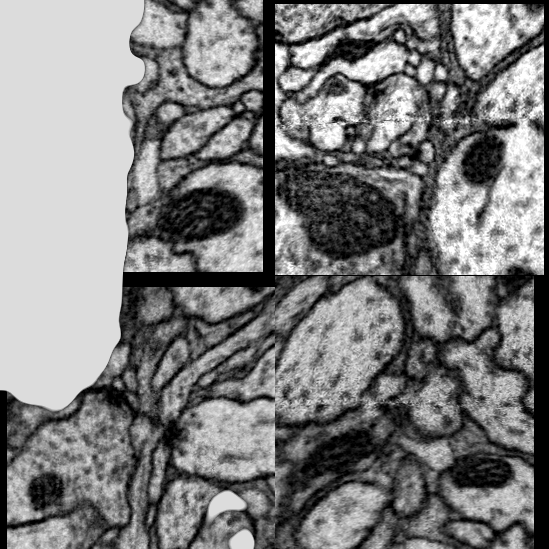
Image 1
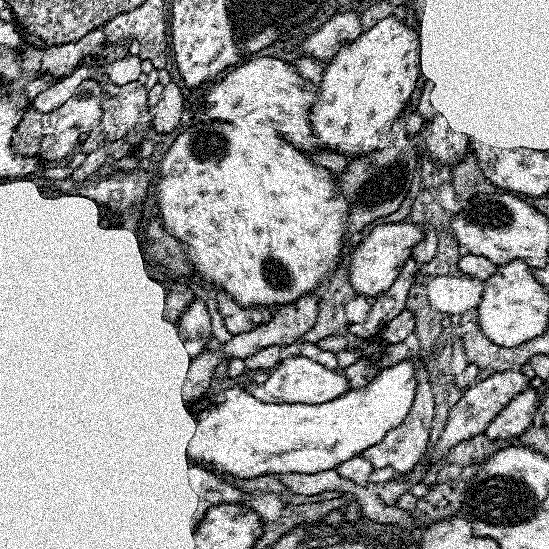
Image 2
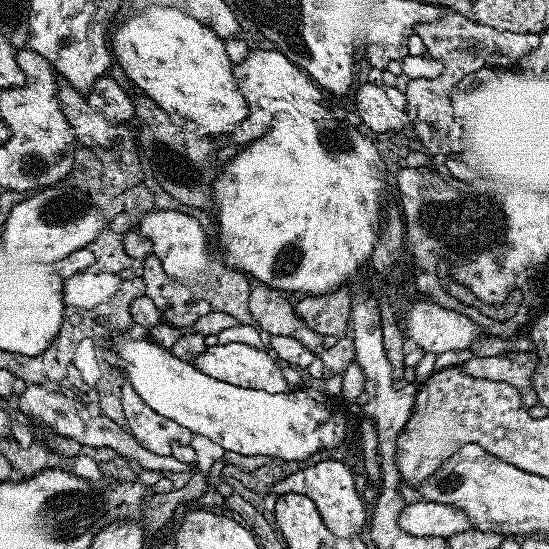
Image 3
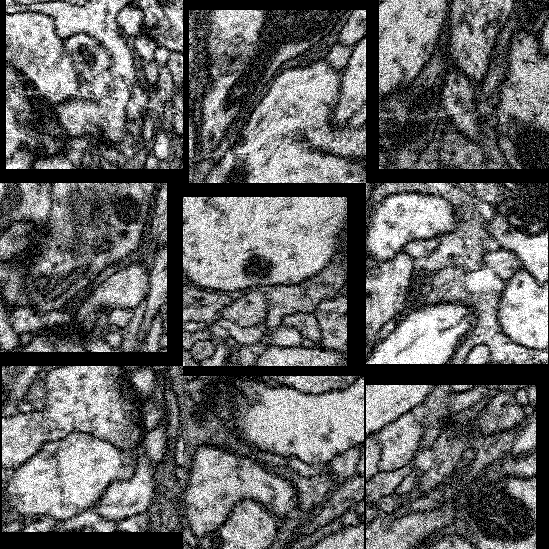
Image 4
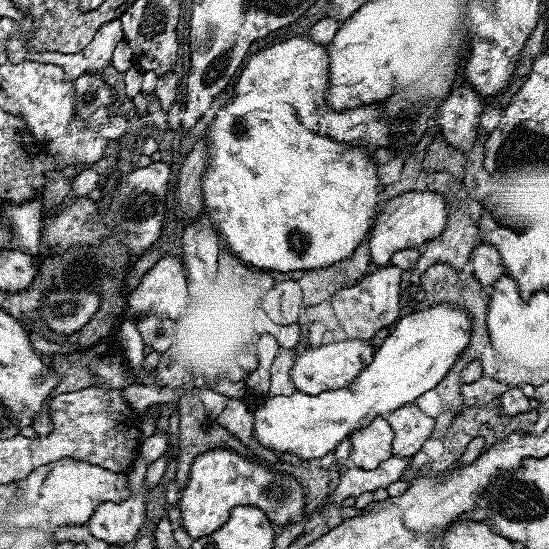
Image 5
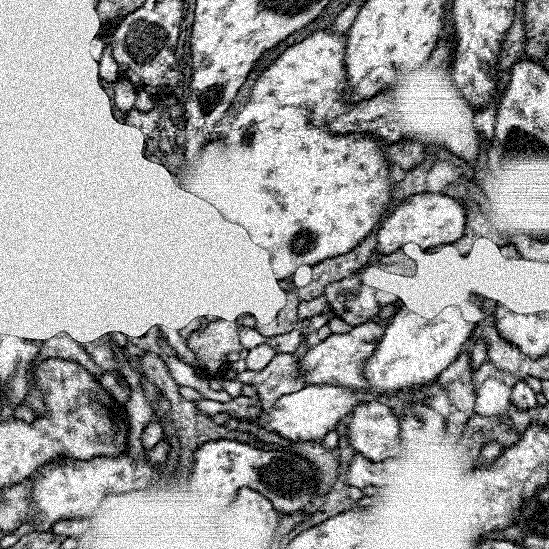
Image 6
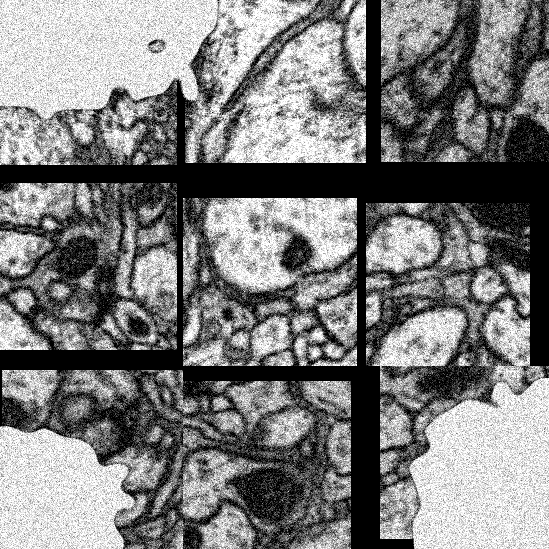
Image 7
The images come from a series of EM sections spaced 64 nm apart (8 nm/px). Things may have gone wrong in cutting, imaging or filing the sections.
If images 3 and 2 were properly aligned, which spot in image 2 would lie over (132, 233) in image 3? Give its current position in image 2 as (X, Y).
(431, 240)

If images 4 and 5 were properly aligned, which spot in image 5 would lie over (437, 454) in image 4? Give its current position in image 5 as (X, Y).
(446, 440)

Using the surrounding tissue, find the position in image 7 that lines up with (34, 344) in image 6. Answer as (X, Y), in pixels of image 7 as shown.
(51, 380)

